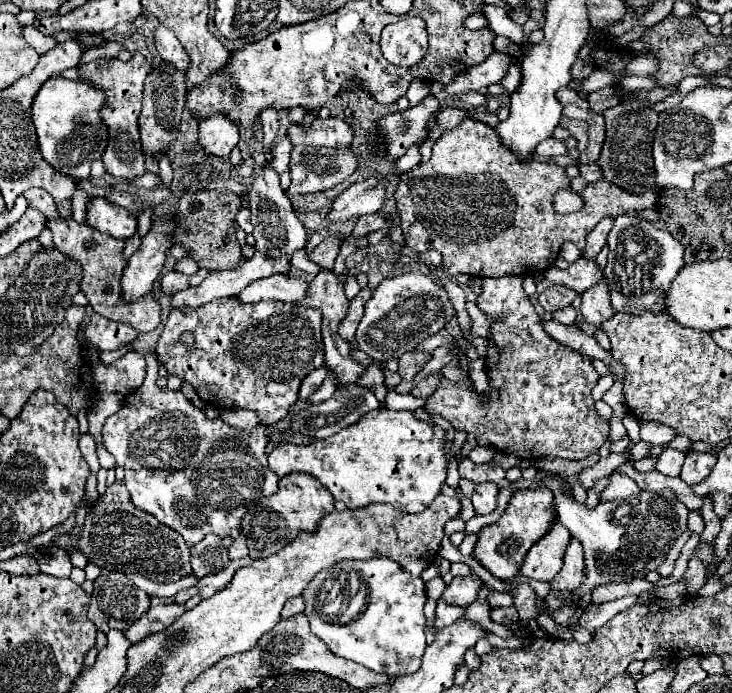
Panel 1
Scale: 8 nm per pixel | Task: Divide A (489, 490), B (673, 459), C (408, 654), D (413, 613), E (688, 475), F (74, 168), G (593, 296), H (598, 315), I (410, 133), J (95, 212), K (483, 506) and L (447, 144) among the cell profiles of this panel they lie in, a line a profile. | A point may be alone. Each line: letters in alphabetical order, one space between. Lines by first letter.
A K
B
C D
E
F
G H
I
J
L

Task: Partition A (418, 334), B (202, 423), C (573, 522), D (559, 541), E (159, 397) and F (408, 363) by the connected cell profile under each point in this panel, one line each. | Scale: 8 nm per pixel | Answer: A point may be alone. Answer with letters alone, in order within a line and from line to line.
A
B E
C
D
F

